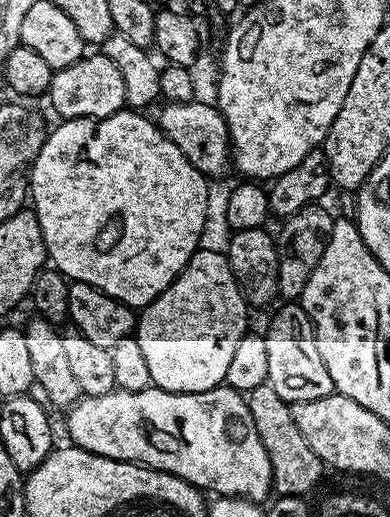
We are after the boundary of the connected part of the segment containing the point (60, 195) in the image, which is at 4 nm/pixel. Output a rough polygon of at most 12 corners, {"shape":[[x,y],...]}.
{"shape":[[70,118],[30,167],[51,265],[133,308],[209,179],[153,119]]}

